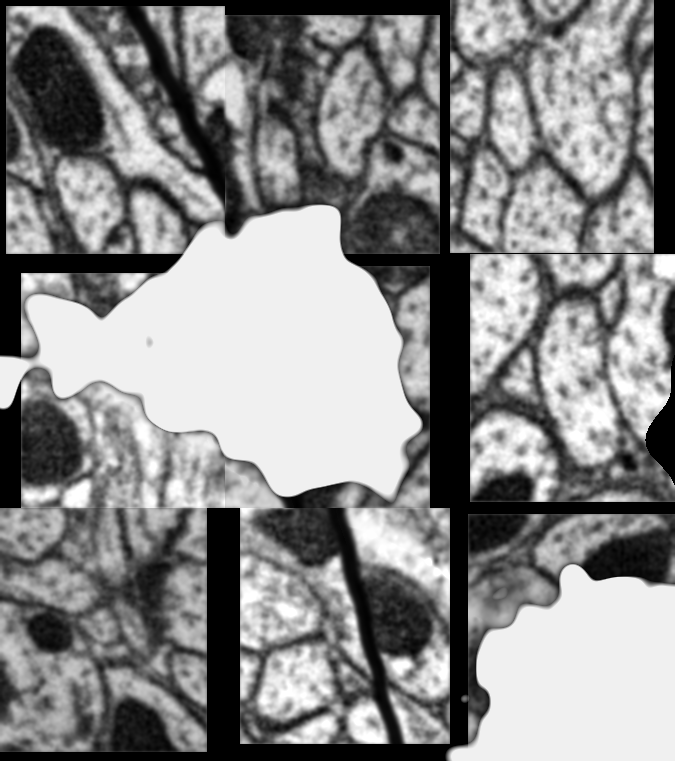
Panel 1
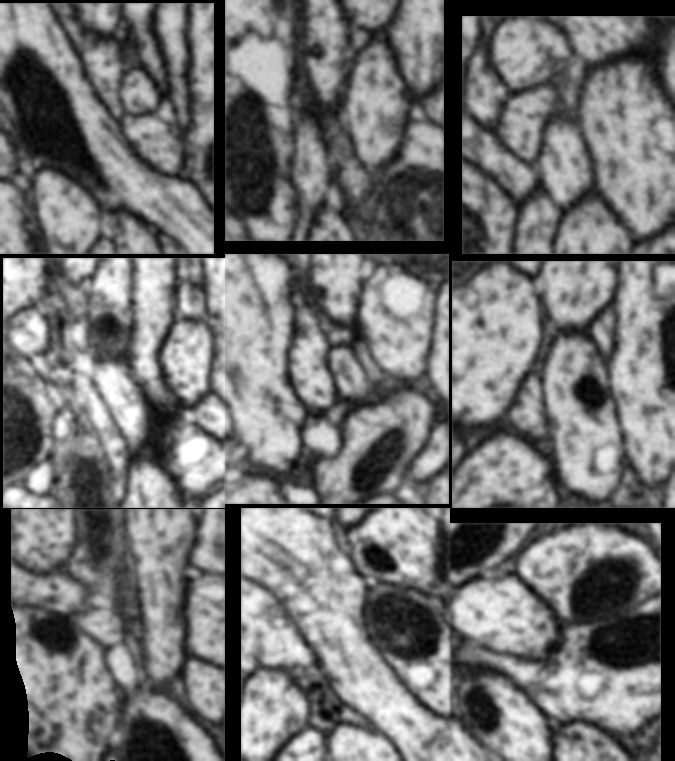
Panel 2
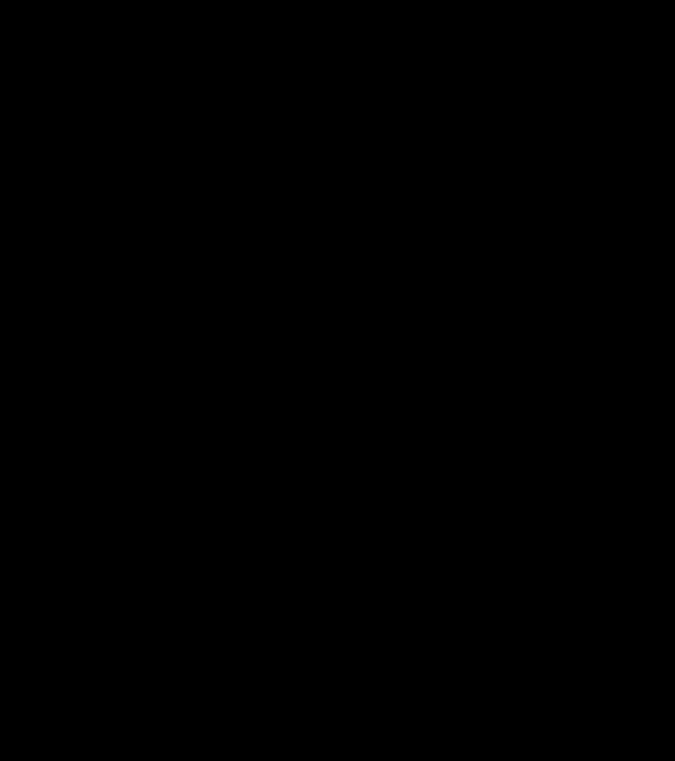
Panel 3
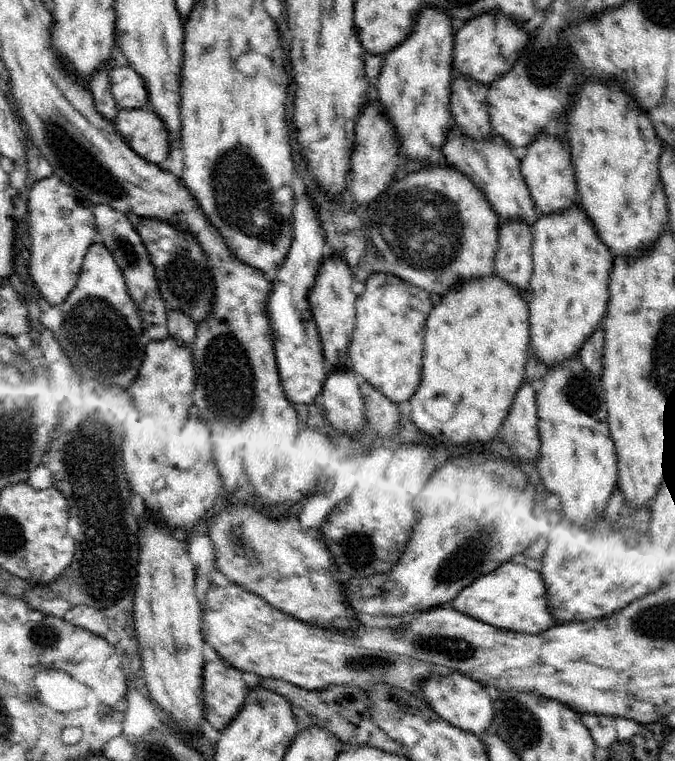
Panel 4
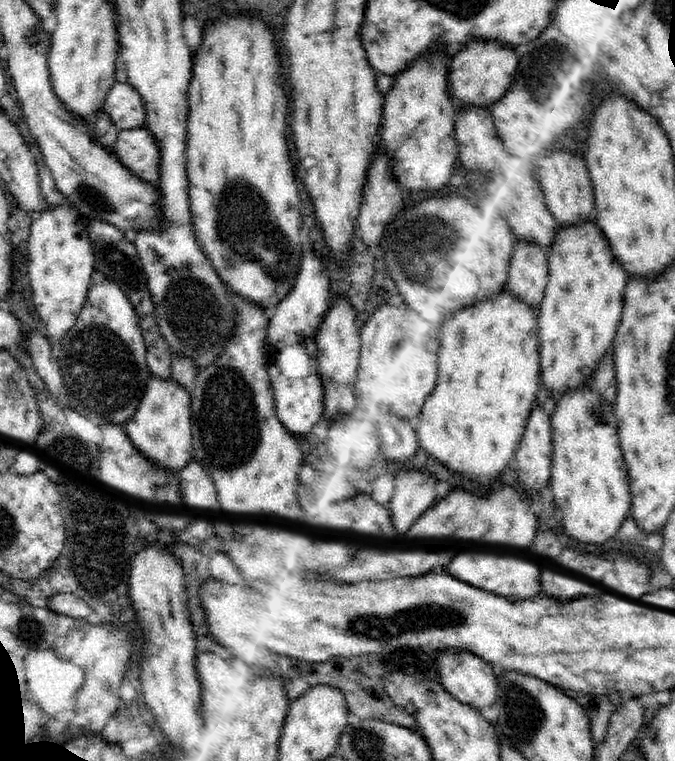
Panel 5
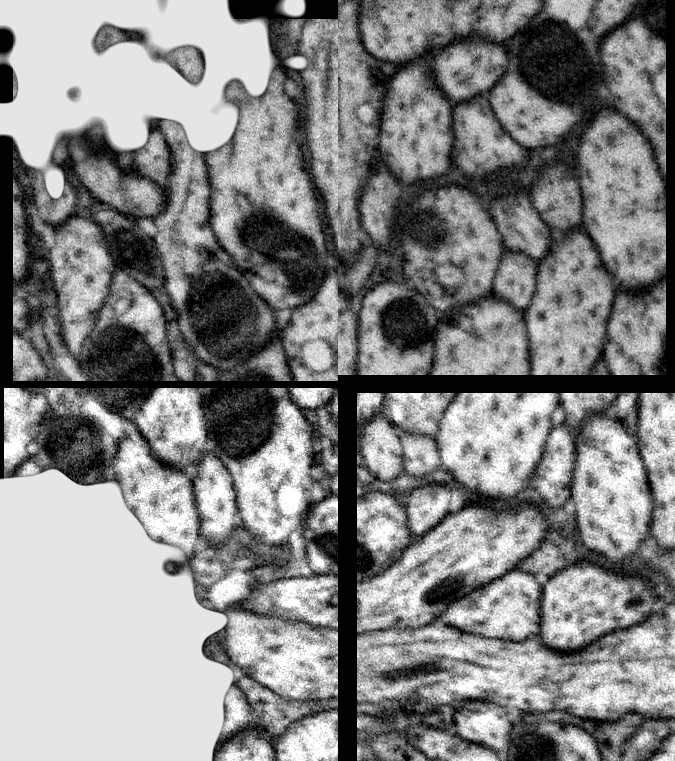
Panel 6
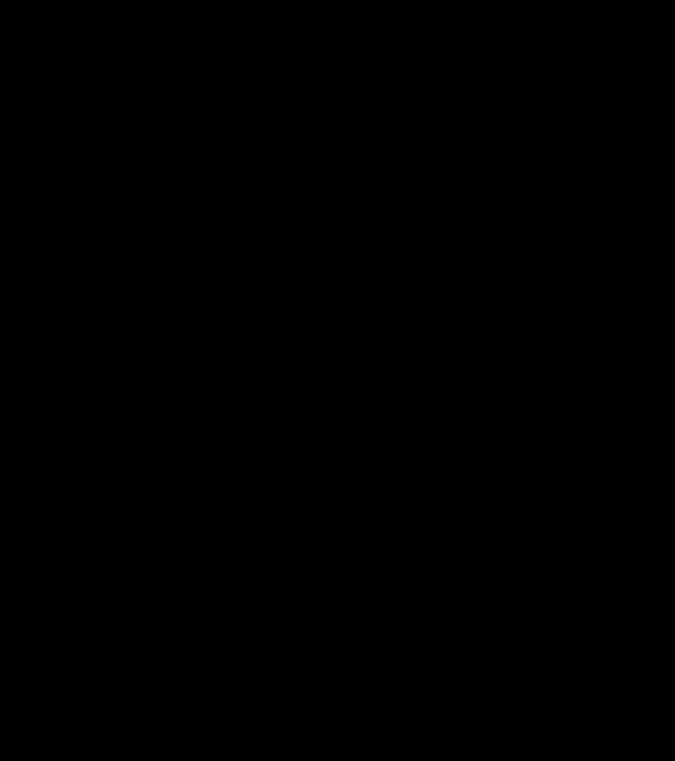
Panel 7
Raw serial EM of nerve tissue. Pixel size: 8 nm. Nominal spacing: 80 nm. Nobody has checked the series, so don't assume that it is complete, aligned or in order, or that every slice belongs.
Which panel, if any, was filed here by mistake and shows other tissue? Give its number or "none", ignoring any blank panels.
none

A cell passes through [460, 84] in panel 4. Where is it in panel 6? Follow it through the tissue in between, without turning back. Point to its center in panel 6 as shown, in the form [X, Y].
[482, 148]

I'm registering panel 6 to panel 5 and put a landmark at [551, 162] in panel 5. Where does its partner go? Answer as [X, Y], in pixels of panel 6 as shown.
[540, 161]

